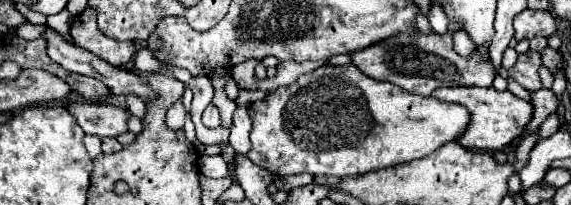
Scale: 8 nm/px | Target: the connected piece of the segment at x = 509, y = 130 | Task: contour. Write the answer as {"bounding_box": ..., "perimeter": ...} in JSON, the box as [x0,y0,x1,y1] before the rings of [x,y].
{"bounding_box":[433,86,535,152],"perimeter":[[[477,86],[437,88],[433,92],[433,98],[443,100],[443,102],[457,102],[469,110],[471,122],[469,122],[467,130],[463,132],[463,136],[459,138],[459,144],[465,148],[477,148],[477,150],[485,150],[485,152],[495,152],[495,150],[503,150],[505,146],[509,146],[521,134],[521,130],[525,130],[525,126],[531,122],[533,112],[535,112],[531,102],[517,98],[509,90],[497,92],[493,86],[489,86],[489,88],[477,88]]]}

